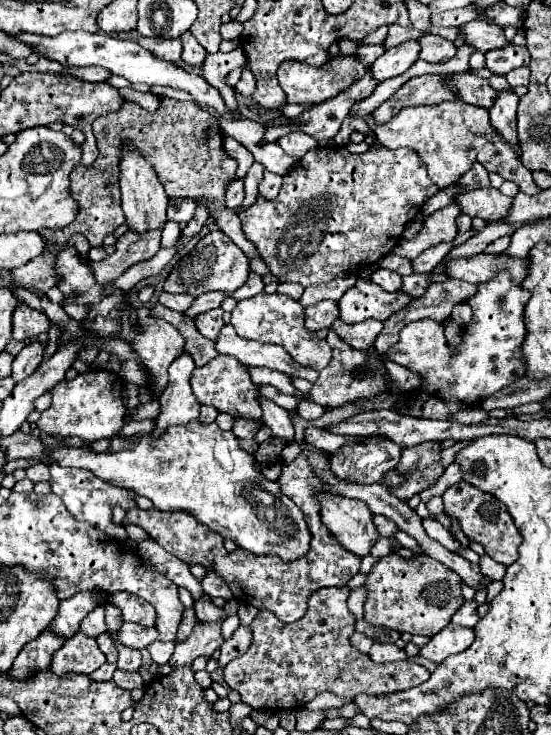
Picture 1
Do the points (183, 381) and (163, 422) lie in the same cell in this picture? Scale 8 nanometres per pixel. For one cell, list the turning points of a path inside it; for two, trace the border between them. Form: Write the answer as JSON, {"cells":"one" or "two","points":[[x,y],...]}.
{"cells":"one","points":[[175,402]]}

